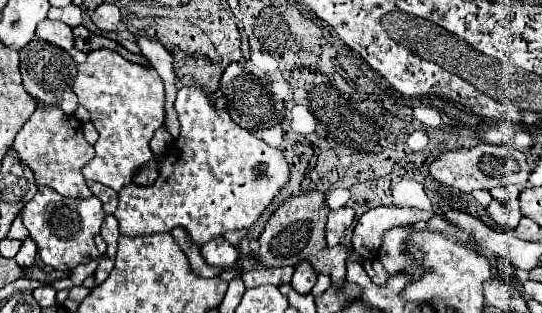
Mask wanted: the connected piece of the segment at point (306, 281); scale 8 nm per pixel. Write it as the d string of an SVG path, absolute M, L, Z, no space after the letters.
M304 262L304 264L296 266L296 272L294 272L290 284L298 294L310 294L310 290L316 284L316 274L312 274L312 268Z

